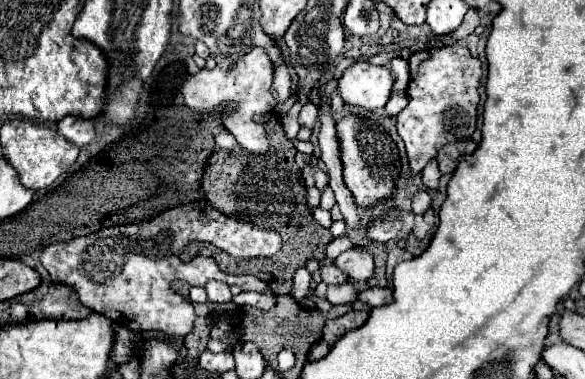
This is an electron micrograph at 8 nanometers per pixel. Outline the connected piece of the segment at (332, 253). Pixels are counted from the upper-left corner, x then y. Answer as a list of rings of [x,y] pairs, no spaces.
[[[347,236],[333,238],[333,242],[327,246],[327,258],[329,258],[329,260],[335,260],[341,252],[345,252],[345,250],[349,250],[349,248],[353,248],[353,244],[351,244],[351,240],[349,240]]]

